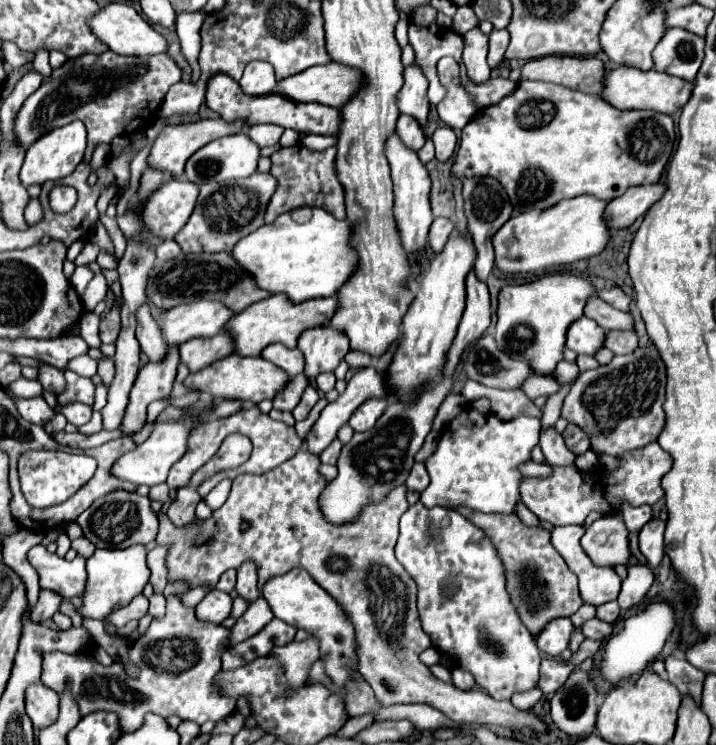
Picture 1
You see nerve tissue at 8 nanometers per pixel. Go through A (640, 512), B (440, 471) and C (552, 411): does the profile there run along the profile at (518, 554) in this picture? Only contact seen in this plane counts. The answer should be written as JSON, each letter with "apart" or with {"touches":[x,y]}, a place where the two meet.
{"A":"apart","B":{"touches":[481,512]},"C":"apart"}

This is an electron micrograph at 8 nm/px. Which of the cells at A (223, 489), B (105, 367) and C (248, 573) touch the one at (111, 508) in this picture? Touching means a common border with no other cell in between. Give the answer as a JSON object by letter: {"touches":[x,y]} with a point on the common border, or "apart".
{"A":"apart","B":"apart","C":"apart"}

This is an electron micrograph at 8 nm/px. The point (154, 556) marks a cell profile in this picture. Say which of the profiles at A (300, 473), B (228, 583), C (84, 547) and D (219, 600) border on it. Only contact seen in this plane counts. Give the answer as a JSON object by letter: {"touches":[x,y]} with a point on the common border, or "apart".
{"A":{"touches":[166,558]},"B":"apart","C":"apart","D":"apart"}

